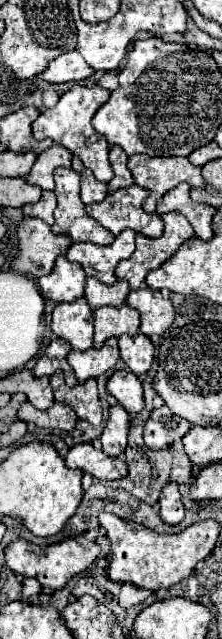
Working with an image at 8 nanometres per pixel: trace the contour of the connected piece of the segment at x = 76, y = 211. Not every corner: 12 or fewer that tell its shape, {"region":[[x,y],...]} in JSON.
{"region":[[55,171],[53,233],[109,245],[115,235],[87,215],[79,173]]}

